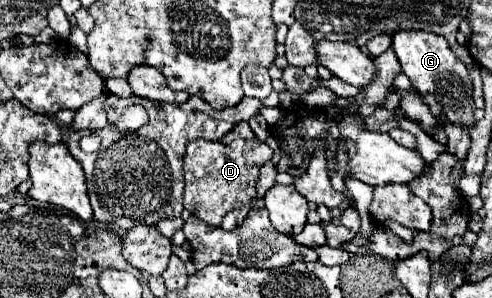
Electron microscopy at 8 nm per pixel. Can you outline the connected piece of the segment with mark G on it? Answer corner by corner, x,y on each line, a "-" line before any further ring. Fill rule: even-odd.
399,30
393,34
393,50
397,54
397,60
401,62
403,72
413,84
413,90
419,94
433,94
437,102
443,108
443,116
451,122
473,126
473,84
469,78
467,66
449,50
449,44
443,36
433,32
421,32
421,30

